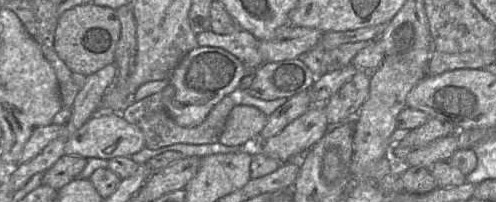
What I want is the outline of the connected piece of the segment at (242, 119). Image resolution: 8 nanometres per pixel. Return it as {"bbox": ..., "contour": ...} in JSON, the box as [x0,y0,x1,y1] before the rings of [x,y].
{"bbox":[219,105,268,149],"contour":[[[235,105],[231,110],[219,142],[225,146],[252,149],[268,116],[254,106]]]}

